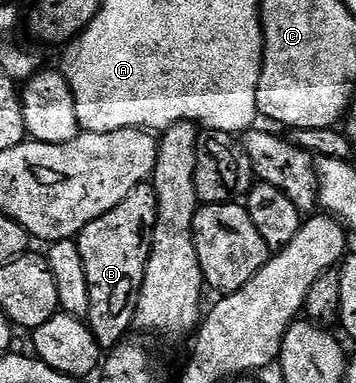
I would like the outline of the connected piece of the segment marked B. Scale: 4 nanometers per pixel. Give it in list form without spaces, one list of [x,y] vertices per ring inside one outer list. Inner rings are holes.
[[[149,183],[142,184],[120,206],[108,210],[96,222],[84,226],[84,230],[76,237],[80,256],[84,258],[84,274],[88,274],[88,298],[90,299],[90,314],[88,323],[96,338],[98,345],[104,350],[113,350],[127,339],[130,328],[135,327],[134,314],[138,311],[138,299],[142,293],[142,281],[140,279],[140,261],[144,256],[144,244],[142,248],[142,235],[153,233],[158,221],[158,199],[153,187]]]

